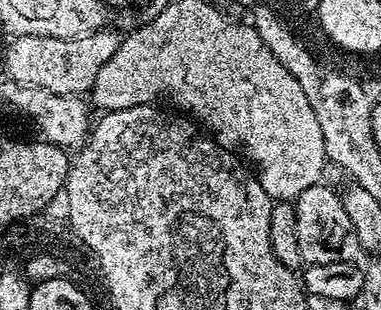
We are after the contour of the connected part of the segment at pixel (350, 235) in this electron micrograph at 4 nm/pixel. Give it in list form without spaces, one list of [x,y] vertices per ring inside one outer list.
[[[320,181],[298,198],[293,200],[296,213],[296,242],[300,245],[300,257],[303,264],[324,265],[325,263],[353,263],[360,255],[356,229],[352,229],[352,220],[344,213],[342,196],[336,190],[325,187]]]

